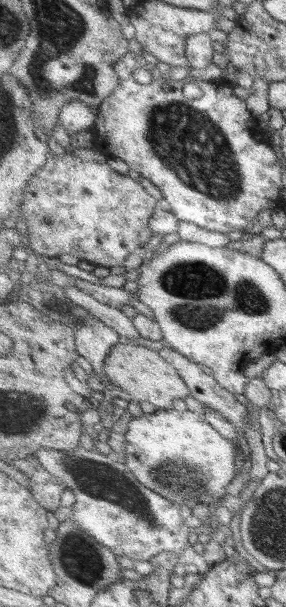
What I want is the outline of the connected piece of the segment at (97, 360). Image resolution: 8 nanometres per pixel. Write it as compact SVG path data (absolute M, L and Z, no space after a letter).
M89 316L76 327L76 340L79 354L94 367L95 379L112 391L114 384L107 377L106 362L115 345L121 342L121 334L99 318Z

